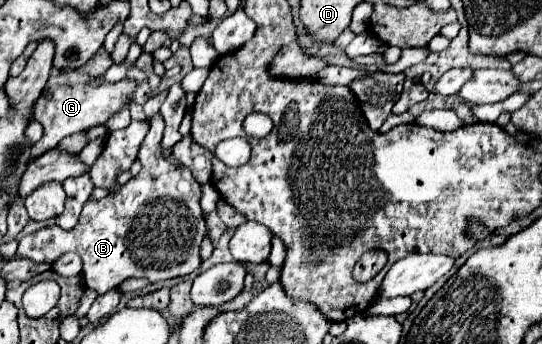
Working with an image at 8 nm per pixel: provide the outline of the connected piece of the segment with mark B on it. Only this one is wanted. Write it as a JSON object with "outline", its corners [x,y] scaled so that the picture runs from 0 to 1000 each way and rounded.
{"outline":[[[301,337],[275,343],[275,384],[260,419],[256,465],[264,494],[201,570],[161,587],[135,669],[90,657],[46,686],[35,703],[35,750],[61,762],[105,762],[124,733],[142,733],[153,756],[161,837],[194,855],[234,808],[271,808],[279,820],[345,802],[367,779],[367,715],[378,680],[371,622],[371,535],[338,483],[323,483],[297,453]]]}

